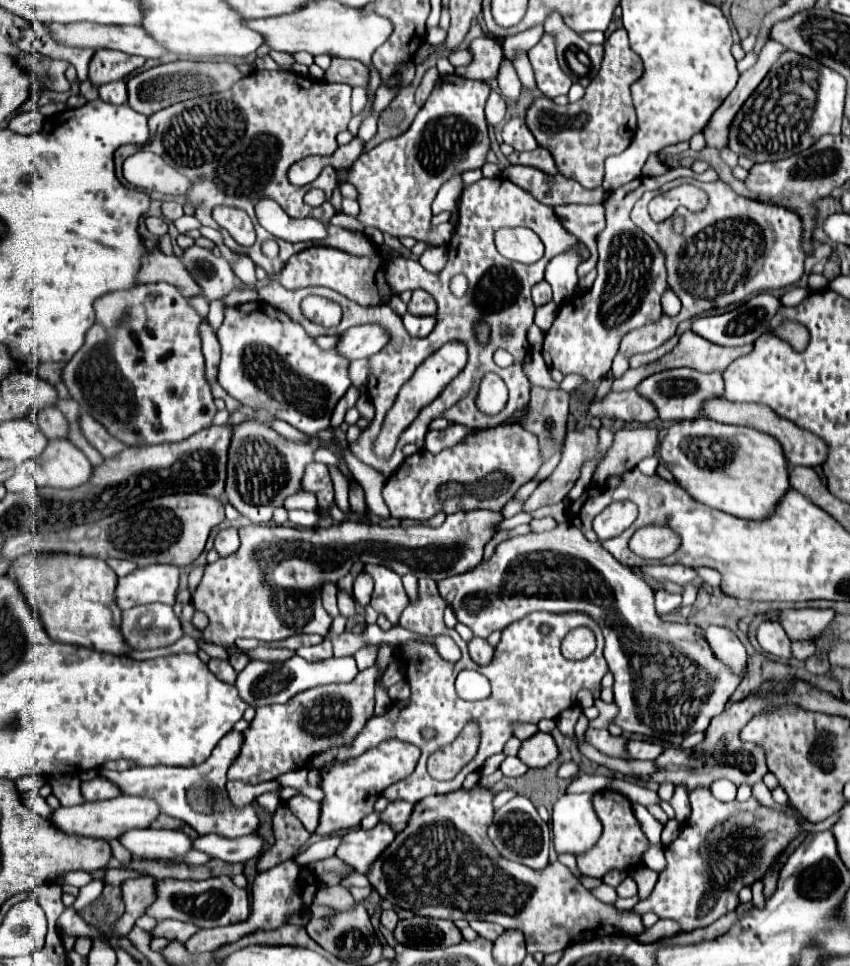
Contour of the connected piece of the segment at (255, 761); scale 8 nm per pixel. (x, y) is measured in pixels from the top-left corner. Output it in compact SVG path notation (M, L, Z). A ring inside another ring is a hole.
M373 665L357 673L351 683L331 683L307 689L283 705L269 705L257 709L255 719L243 733L243 749L229 767L227 777L247 783L271 781L291 769L307 767L307 763L329 749L351 747L353 739L373 717L375 709L375 681L379 667Z

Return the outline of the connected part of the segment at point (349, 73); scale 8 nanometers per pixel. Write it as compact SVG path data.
M331 59L331 67L325 71L325 81L347 83L351 87L367 85L367 69L355 59Z

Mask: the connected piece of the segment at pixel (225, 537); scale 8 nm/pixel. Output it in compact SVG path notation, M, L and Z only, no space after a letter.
M229 527L219 531L219 535L215 537L214 549L219 553L219 557L227 557L231 553L235 553L239 549L239 537L237 537L237 529Z

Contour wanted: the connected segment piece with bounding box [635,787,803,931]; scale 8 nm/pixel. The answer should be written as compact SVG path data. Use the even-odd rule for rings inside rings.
M701 787L701 789L695 789L689 793L689 803L691 803L691 817L683 825L679 837L665 847L667 867L659 873L659 881L657 881L653 893L635 905L635 911L641 915L647 911L653 911L661 919L679 921L683 931L707 927L713 921L717 921L719 917L723 917L725 913L735 911L739 907L739 891L743 887L753 885L755 881L761 881L765 877L765 873L771 869L773 861L803 831L803 815L791 801L787 803L787 811L765 807L755 797L751 797L745 803L735 801L733 805L729 805L729 803L717 801L709 793L709 789Z

